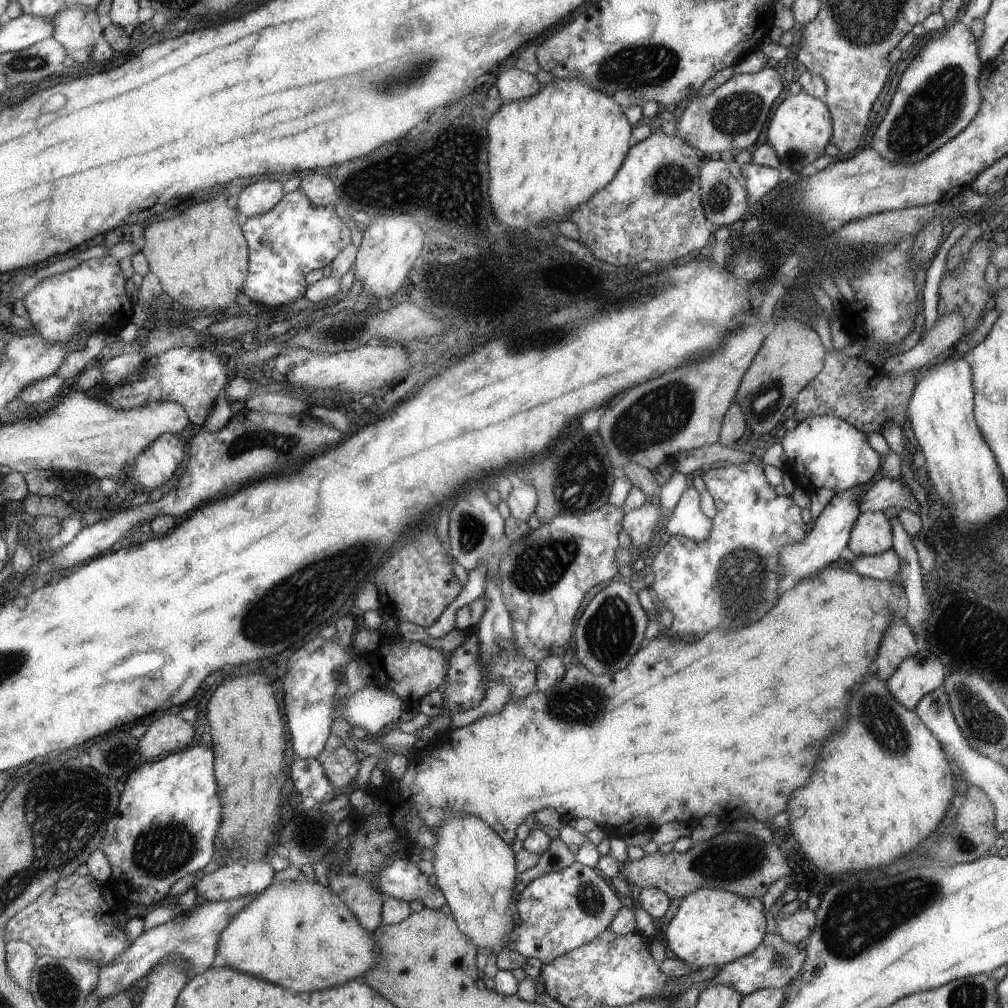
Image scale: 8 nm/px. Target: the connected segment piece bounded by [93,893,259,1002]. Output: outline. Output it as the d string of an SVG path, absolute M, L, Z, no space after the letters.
M252 893L227 901L201 901L198 902L194 910L187 912L185 915L173 918L147 932L143 932L136 938L133 946L126 950L125 954L120 956L116 963L110 963L100 968L99 979L93 992L100 1002L118 993L126 993L139 978L146 977L152 967L159 963L167 953L179 953L189 962L188 980L197 974L203 973L212 967L212 962L216 958L220 933L234 918L234 915L242 912L247 905L256 900L258 895L258 893Z

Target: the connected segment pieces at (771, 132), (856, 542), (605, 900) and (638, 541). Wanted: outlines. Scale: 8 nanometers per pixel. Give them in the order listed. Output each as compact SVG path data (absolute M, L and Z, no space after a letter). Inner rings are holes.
M801 91L778 106L766 132L767 142L791 171L798 174L807 172L811 170L816 158L824 154L824 148L833 138L832 123L833 117L825 101Z
M862 511L849 534L847 547L855 556L872 556L892 549L892 526L884 511Z
M575 862L564 870L538 875L520 891L517 927L508 948L526 958L538 958L543 964L552 963L557 956L597 939L608 930L622 907L620 896L612 890L606 878L588 865Z
M648 500L644 506L626 513L624 532L641 552L650 548L654 527L660 518L659 509L657 502Z

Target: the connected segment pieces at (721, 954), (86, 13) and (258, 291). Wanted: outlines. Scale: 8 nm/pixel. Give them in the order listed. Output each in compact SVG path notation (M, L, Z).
M699 888L683 898L672 920L658 935L664 936L661 938L665 938L666 948L674 952L674 956L687 965L696 969L709 966L721 968L725 964L733 963L754 952L754 949L765 940L766 930L764 928L766 928L766 916L764 916L764 906L760 899L741 897L717 888Z
M74 5L53 19L53 37L64 46L68 60L84 64L92 58L94 47L103 38L105 19L98 13Z
M299 188L284 195L272 210L242 220L241 228L249 245L249 274L242 294L270 310L283 309L296 298L302 298L307 291L306 274L314 269L327 270L329 264L350 244L348 227L334 207L315 205Z

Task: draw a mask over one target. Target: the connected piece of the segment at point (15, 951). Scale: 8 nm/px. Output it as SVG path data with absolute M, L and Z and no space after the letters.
M24 941L9 942L7 948L10 972L18 984L28 988L35 962L39 957L37 951Z

